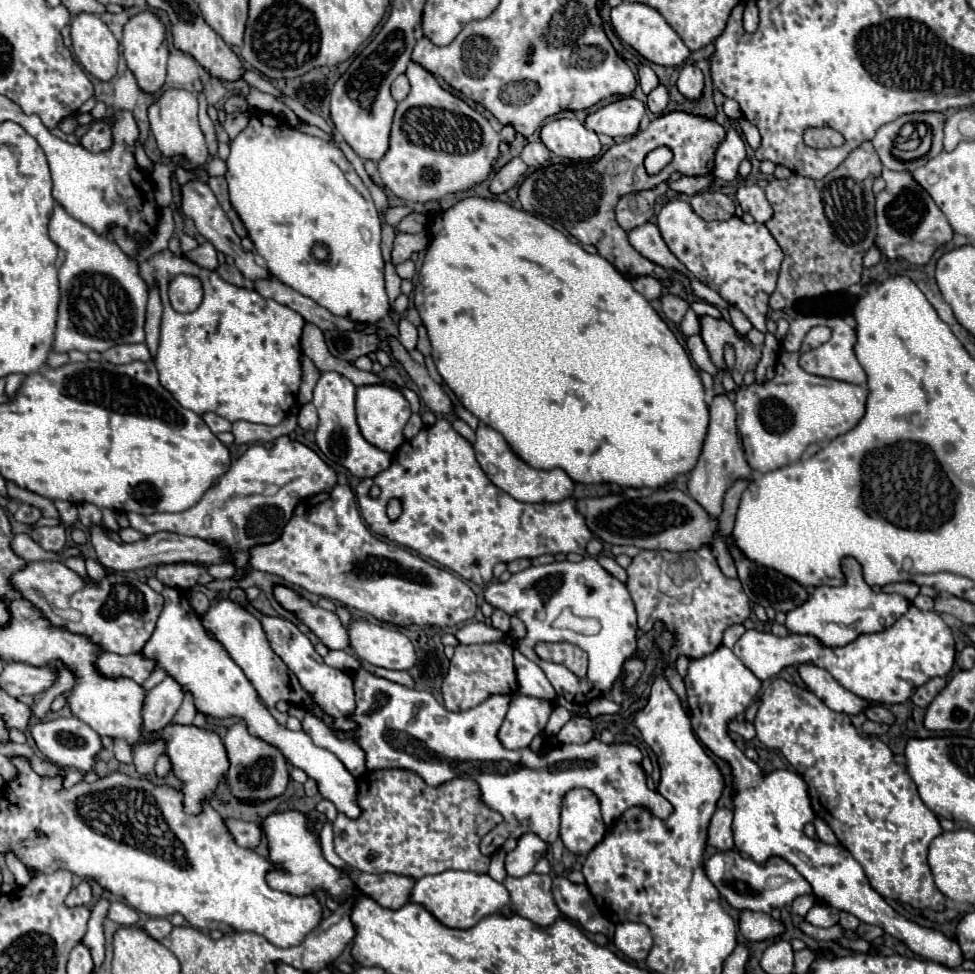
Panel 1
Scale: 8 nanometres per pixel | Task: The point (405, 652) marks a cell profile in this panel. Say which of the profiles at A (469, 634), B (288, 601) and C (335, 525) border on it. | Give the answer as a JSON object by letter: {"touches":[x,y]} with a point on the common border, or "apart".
{"A":"apart","B":{"touches":[348,638]},"C":{"touches":[384,623]}}

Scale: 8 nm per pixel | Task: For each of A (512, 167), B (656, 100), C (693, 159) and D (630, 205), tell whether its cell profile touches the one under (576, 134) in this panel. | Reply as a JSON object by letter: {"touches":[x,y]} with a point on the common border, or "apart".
{"A":"apart","B":"apart","C":{"touches":[573,160]},"D":"apart"}

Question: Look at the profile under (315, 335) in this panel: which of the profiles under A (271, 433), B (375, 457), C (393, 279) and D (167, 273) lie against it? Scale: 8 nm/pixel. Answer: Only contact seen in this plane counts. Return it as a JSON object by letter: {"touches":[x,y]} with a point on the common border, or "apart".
{"A":"apart","B":{"touches":[341,375]},"C":"apart","D":{"touches":[300,337]}}

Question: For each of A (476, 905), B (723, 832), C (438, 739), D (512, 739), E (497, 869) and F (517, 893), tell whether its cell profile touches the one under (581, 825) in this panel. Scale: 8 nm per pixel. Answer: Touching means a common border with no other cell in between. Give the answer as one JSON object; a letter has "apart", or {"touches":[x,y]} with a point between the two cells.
{"A":"apart","B":"apart","C":{"touches":[593,795]},"D":"apart","E":"apart","F":"apart"}

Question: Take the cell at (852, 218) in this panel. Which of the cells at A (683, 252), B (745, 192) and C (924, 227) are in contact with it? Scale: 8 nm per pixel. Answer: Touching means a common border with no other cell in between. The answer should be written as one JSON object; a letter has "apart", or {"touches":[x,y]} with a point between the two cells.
{"A":{"touches":[780,263]},"B":{"touches":[769,203]},"C":{"touches":[875,219]}}

